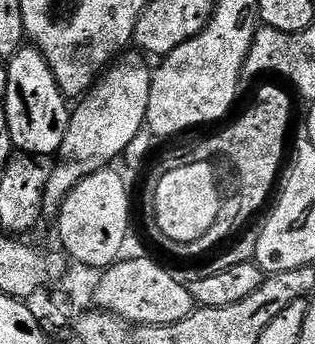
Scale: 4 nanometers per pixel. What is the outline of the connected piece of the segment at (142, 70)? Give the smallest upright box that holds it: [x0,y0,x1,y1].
[43,64,152,213]

